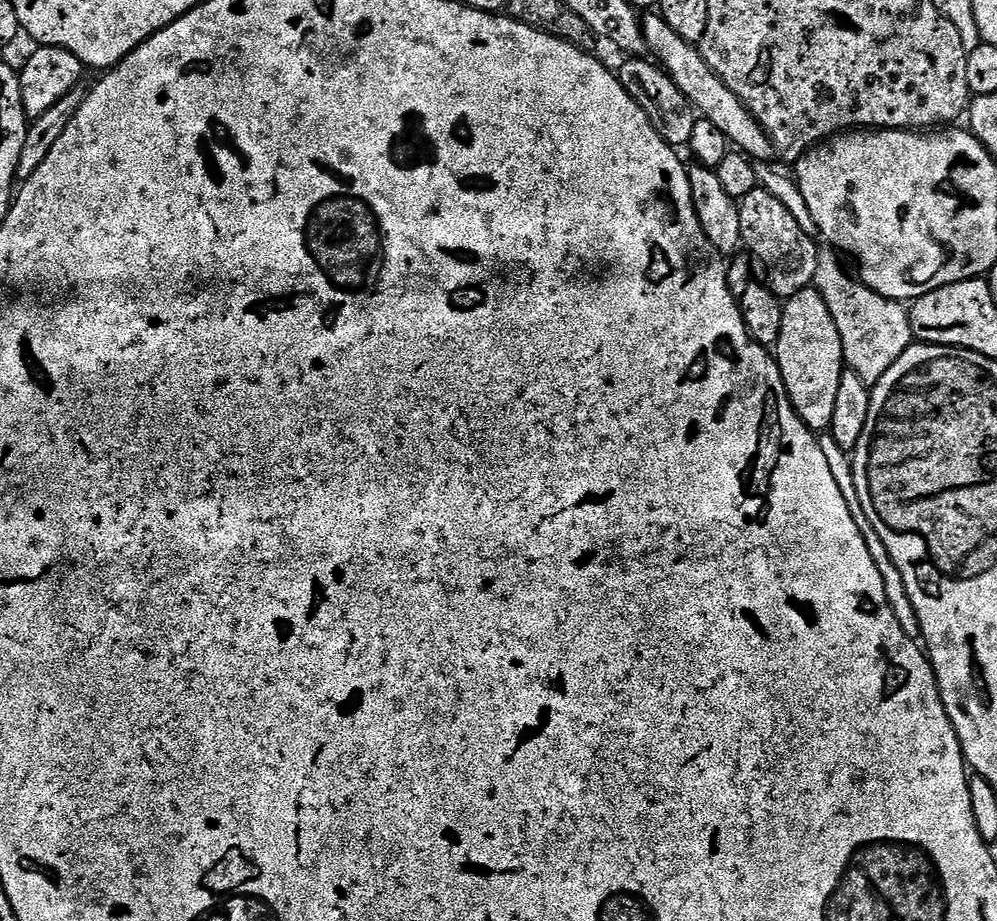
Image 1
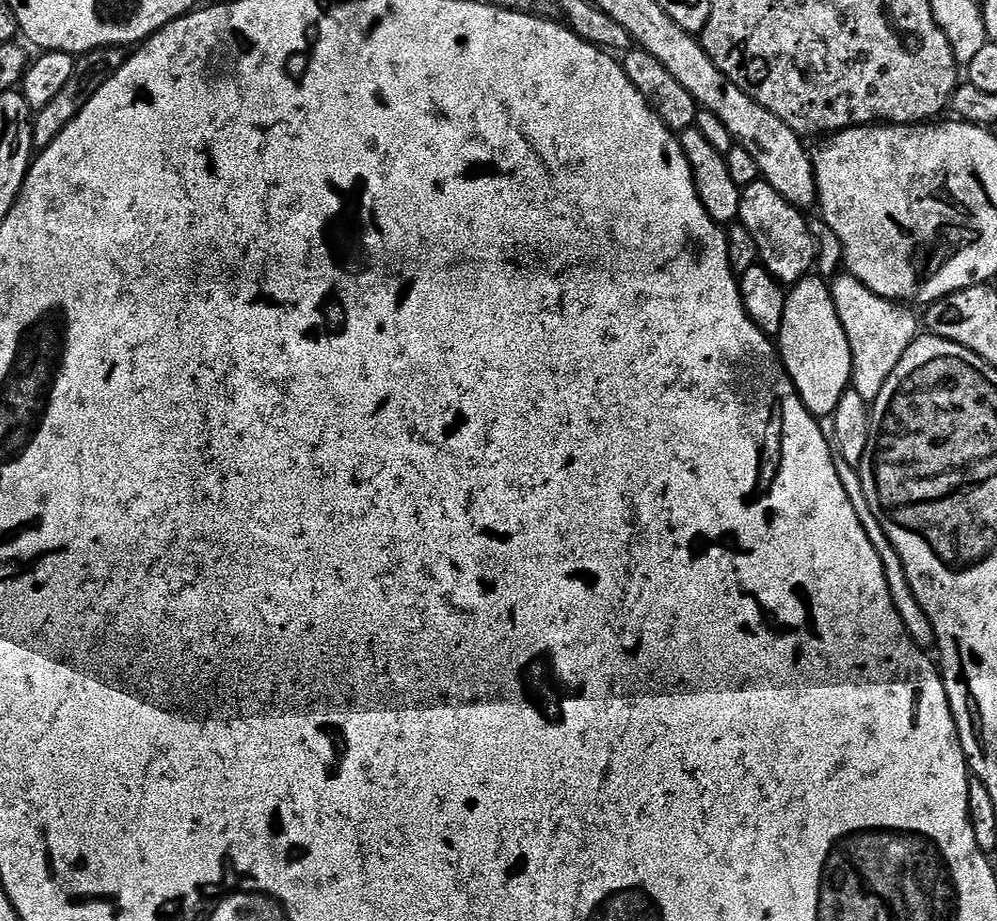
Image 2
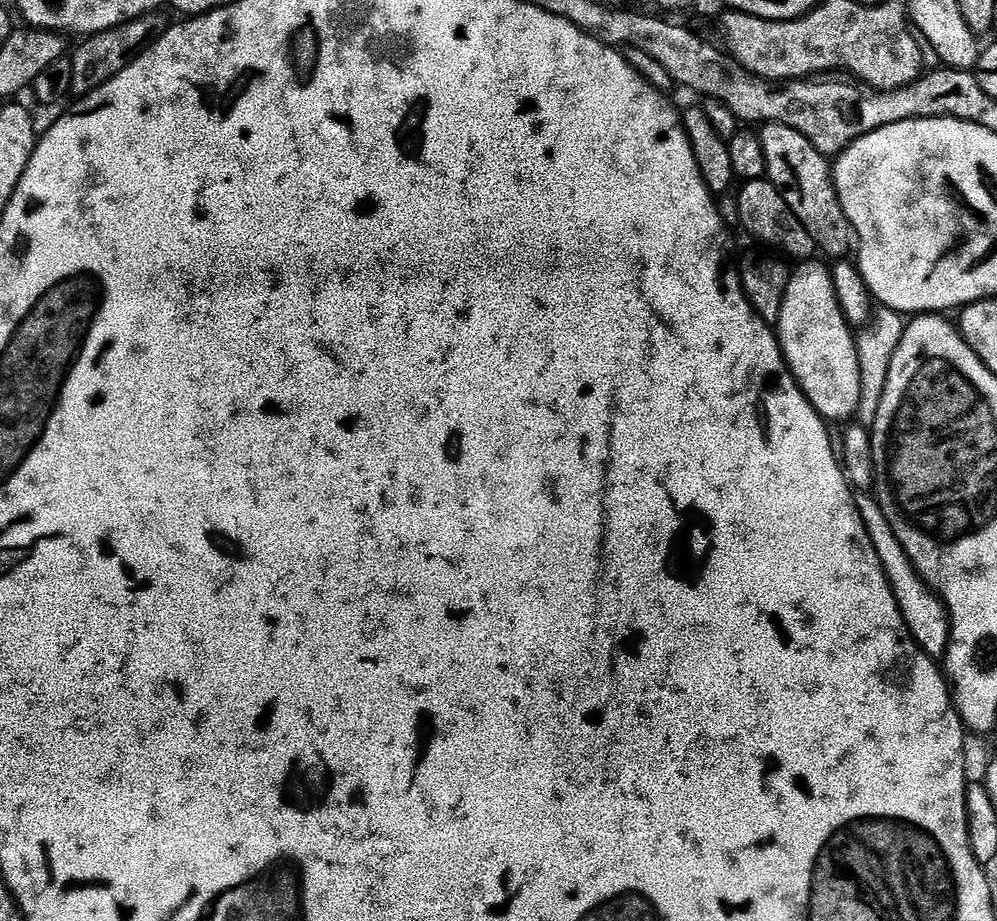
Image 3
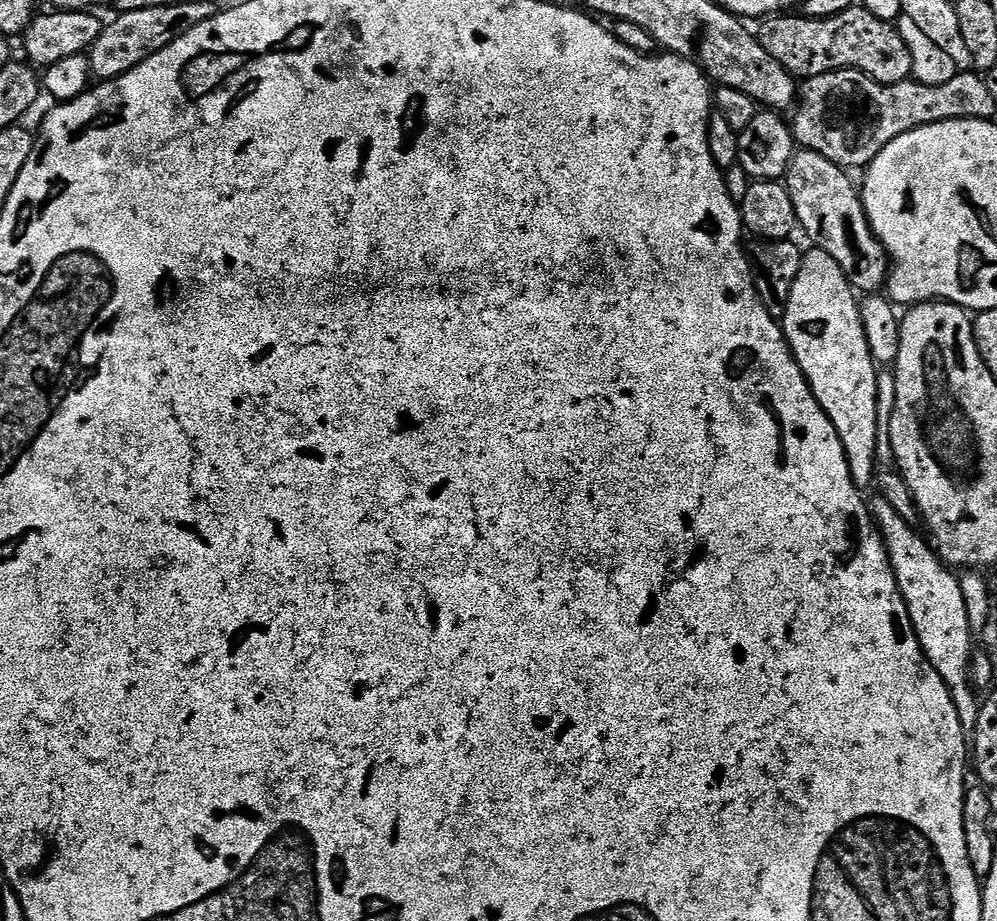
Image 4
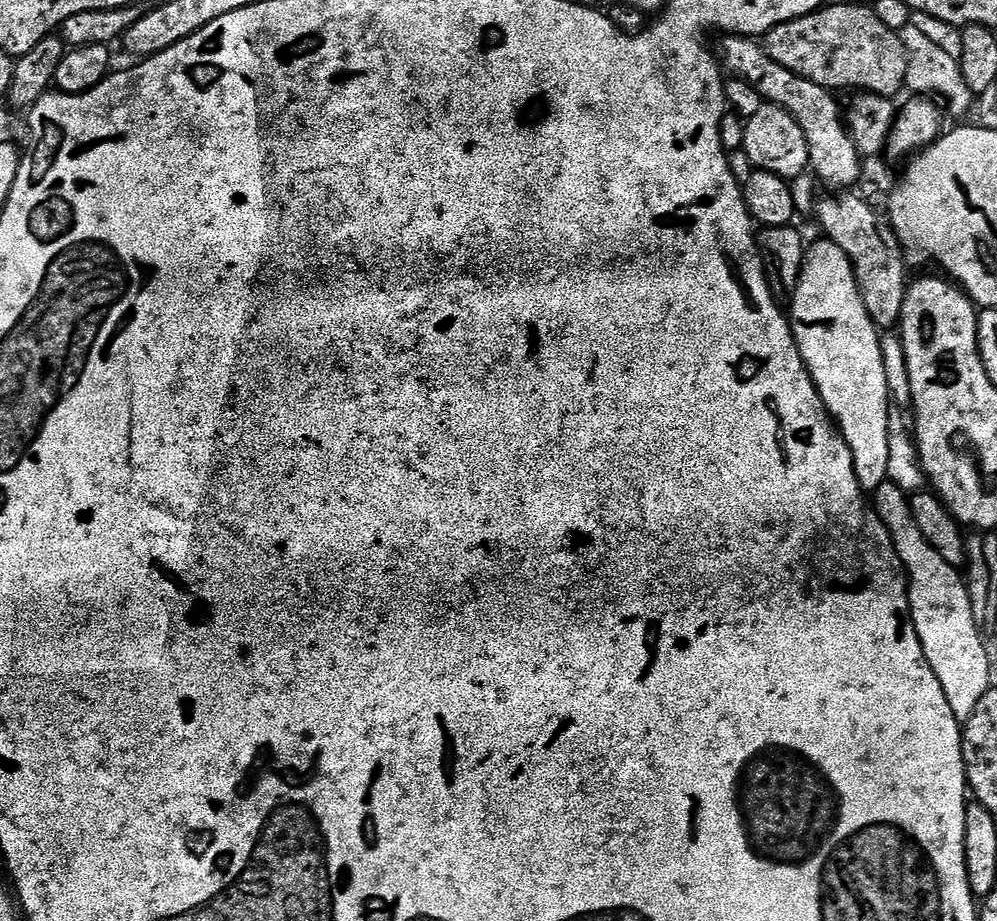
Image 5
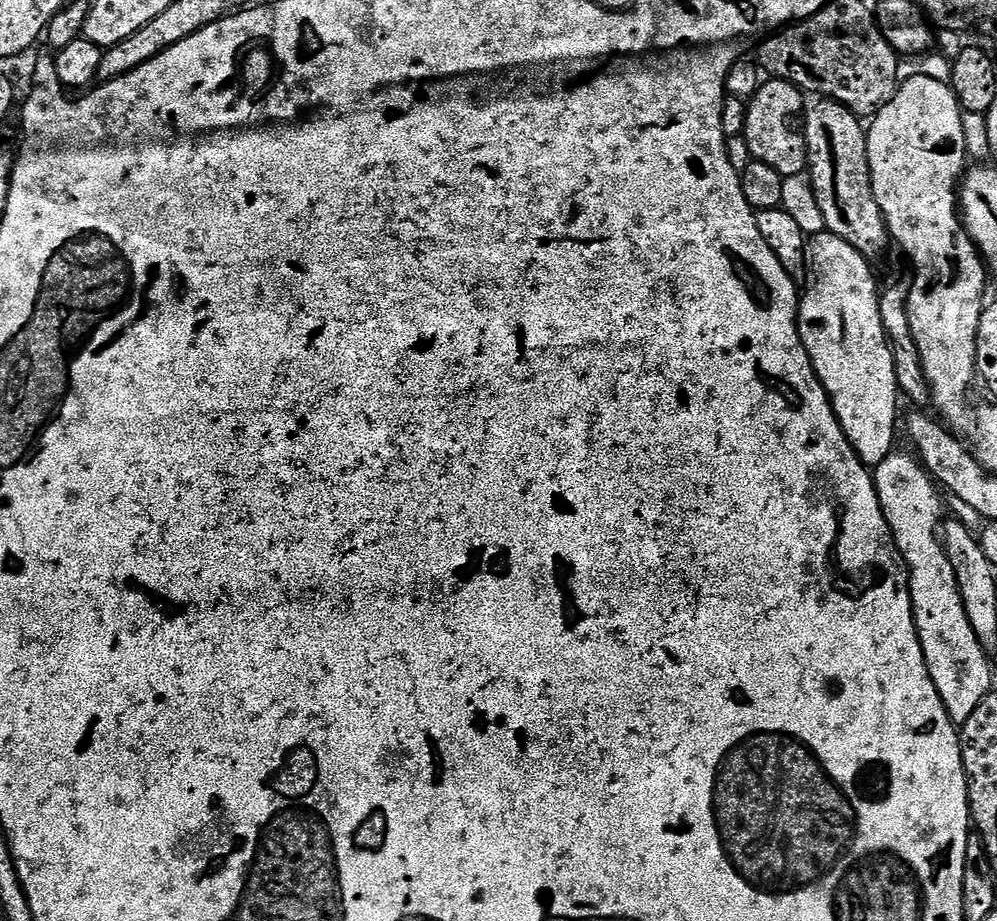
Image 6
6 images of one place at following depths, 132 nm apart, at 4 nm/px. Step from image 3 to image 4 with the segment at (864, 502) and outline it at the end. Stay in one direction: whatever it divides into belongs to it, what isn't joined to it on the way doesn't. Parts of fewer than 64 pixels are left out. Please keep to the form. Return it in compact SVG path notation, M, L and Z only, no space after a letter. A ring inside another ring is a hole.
M873 495L870 500L873 521L884 538L884 545L896 575L902 598L908 607L910 622L916 631L918 642L942 682L950 690L950 698L958 710L958 722L962 722L965 733L975 733L981 701L976 700L977 689L970 679L974 649L974 633L966 614L966 603L962 596L957 573L936 555L936 549L923 535L919 536L913 525L907 524L886 498Z

